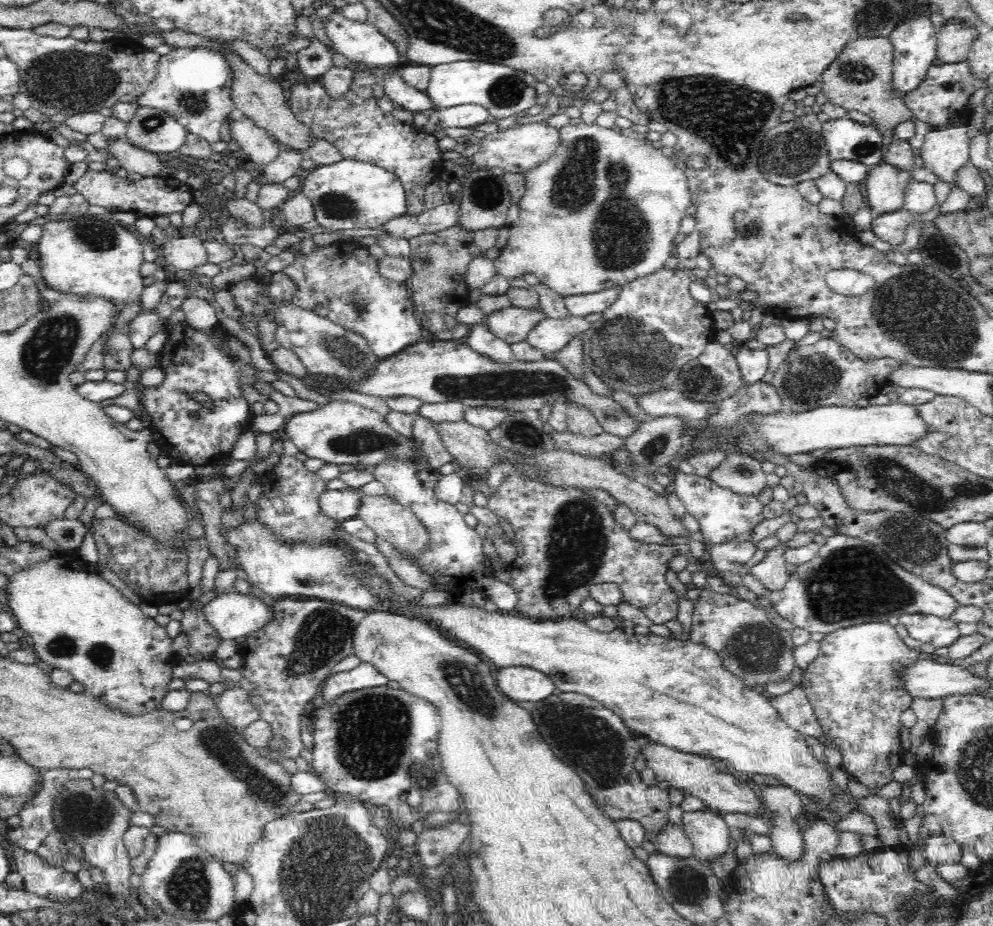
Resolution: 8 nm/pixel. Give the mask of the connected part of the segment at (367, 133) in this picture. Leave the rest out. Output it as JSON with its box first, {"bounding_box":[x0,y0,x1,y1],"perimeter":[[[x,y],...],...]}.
{"bounding_box":[289,71,444,216],"perimeter":[[[371,71],[354,72],[354,82],[348,90],[348,94],[340,100],[332,100],[326,89],[317,81],[302,83],[296,82],[290,88],[289,108],[294,113],[294,117],[305,121],[315,136],[324,138],[330,142],[342,155],[345,160],[358,160],[367,164],[378,166],[396,176],[406,192],[406,215],[418,216],[425,210],[424,197],[425,189],[430,182],[440,176],[444,176],[443,153],[438,147],[440,138],[435,138],[433,134],[423,131],[414,125],[400,122],[391,113],[385,114],[377,105],[377,100],[371,93],[371,84],[380,81],[380,78],[373,75]]]}

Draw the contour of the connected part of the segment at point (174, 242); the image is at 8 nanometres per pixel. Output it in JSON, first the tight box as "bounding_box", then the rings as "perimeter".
{"bounding_box":[164,235,208,275],"perimeter":[[[202,235],[196,237],[170,236],[164,242],[164,258],[178,273],[189,275],[193,269],[208,263],[208,253],[202,245]]]}

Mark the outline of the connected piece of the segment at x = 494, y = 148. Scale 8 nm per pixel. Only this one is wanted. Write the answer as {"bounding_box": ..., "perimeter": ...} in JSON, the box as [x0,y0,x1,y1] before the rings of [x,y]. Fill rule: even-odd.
{"bounding_box":[469,122,561,175],"perimeter":[[[518,122],[506,128],[498,130],[494,134],[486,135],[480,143],[478,152],[474,154],[469,162],[474,162],[478,169],[492,170],[500,168],[504,173],[512,175],[526,175],[548,163],[561,147],[561,130],[556,126],[550,126],[548,122]]]}

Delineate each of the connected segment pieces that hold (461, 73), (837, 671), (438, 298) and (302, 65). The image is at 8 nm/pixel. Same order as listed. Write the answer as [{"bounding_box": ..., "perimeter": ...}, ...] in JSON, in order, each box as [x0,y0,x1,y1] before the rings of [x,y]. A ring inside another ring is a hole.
[{"bounding_box":[427,60,536,120],"perimeter":[[[457,60],[431,67],[427,95],[439,108],[474,104],[486,108],[493,120],[506,119],[534,107],[536,78],[510,65],[484,60]]]},{"bounding_box":[800,623,920,788],"perimeter":[[[869,623],[842,629],[824,637],[820,646],[821,654],[803,672],[800,687],[806,693],[823,737],[840,750],[842,770],[868,787],[882,788],[894,780],[894,770],[904,762],[906,752],[900,740],[903,726],[900,716],[904,710],[911,708],[914,700],[899,687],[895,676],[910,662],[919,660],[920,651],[908,648],[888,623]]]},{"bounding_box":[409,225,484,341],"perimeter":[[[460,225],[453,226],[452,228],[445,228],[444,230],[435,233],[418,234],[409,240],[411,246],[410,254],[410,288],[412,288],[411,297],[415,305],[416,316],[421,326],[429,330],[436,339],[455,341],[460,340],[466,336],[469,331],[469,325],[458,324],[454,320],[454,315],[460,306],[468,303],[470,289],[466,286],[465,274],[468,269],[469,263],[483,256],[484,253],[473,242],[474,231],[466,227],[462,228]]]},{"bounding_box":[297,40,334,79],"perimeter":[[[316,40],[297,52],[297,64],[305,77],[317,79],[334,67],[334,60],[326,45]]]}]

